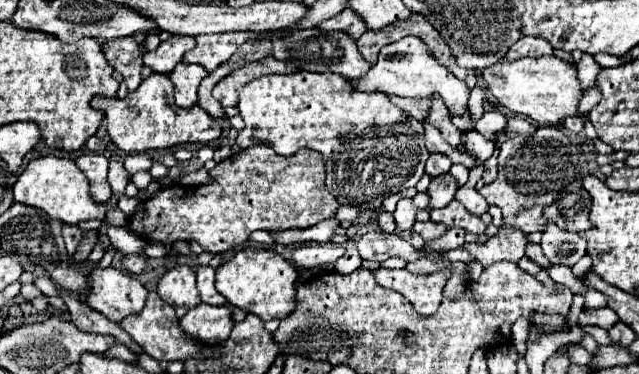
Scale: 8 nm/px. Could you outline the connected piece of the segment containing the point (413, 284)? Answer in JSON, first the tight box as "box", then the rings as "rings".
{"box":[374,268,452,316],"rings":[[[380,268],[374,272],[378,284],[384,288],[396,290],[402,294],[420,316],[432,316],[436,314],[440,300],[442,300],[442,290],[452,276],[450,270],[440,270],[428,276],[422,274],[412,274],[408,270],[386,270]]]}

